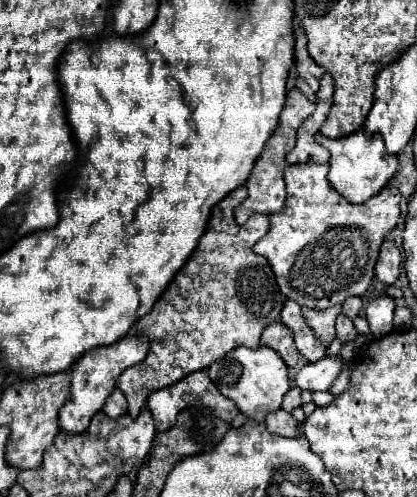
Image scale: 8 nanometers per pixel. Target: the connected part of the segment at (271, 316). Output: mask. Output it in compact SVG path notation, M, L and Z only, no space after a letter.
M240 186L214 206L198 248L156 300L150 314L138 320L136 330L144 330L150 338L148 356L118 378L118 388L128 400L132 418L140 414L150 392L166 388L190 372L208 368L236 346L258 348L262 330L280 318L286 298L276 286L266 258L252 252L252 244L268 232L270 220L264 214L250 216L244 226L238 226L234 220L234 208L246 196L248 190Z

